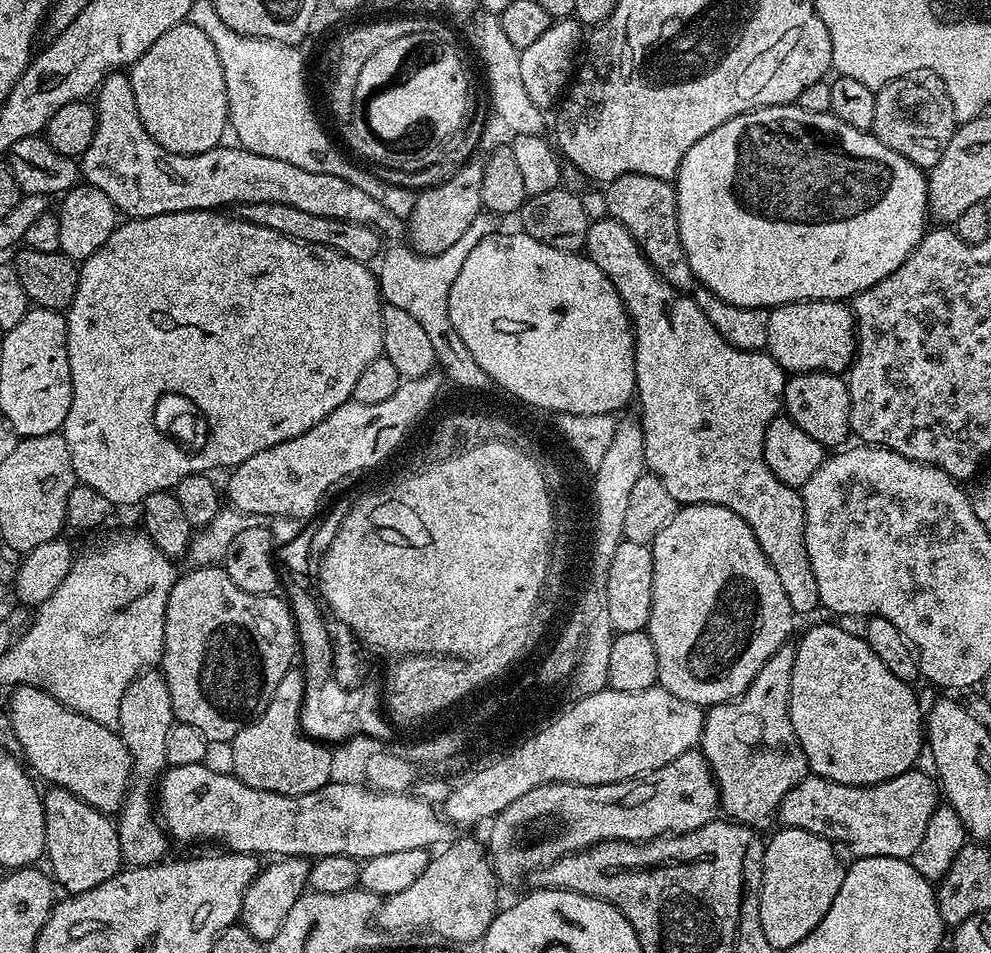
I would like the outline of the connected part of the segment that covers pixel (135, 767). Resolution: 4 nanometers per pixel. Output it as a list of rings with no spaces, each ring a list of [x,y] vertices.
[[[145,670],[130,682],[126,694],[122,694],[122,710],[118,710],[118,731],[132,759],[132,770],[137,781],[152,780],[165,771],[166,734],[170,734],[174,717],[170,690],[163,675],[156,670]]]

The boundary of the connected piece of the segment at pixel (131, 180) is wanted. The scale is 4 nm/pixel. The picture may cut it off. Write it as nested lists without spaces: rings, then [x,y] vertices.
[[[123,71],[111,72],[100,83],[94,96],[94,107],[94,142],[90,142],[79,161],[80,170],[83,179],[102,190],[117,213],[125,217],[150,218],[171,212],[220,210],[225,207],[223,204],[283,202],[285,206],[294,206],[306,214],[318,214],[318,218],[365,224],[387,239],[389,236],[396,240],[405,235],[403,219],[400,221],[378,197],[363,192],[360,184],[346,182],[346,178],[302,170],[302,166],[294,166],[294,162],[266,158],[239,146],[217,146],[196,156],[178,154],[158,146],[142,126],[142,118],[138,118],[132,81]]]

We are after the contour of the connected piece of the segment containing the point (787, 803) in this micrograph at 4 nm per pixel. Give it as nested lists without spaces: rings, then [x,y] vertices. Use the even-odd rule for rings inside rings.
[[[920,771],[904,772],[898,778],[890,778],[881,784],[869,784],[866,788],[839,784],[809,774],[802,782],[798,782],[798,786],[790,790],[790,794],[786,794],[786,798],[782,798],[778,809],[779,823],[785,828],[810,830],[810,834],[818,834],[831,840],[833,845],[841,849],[849,848],[853,852],[851,855],[856,858],[885,856],[907,860],[914,854],[914,850],[918,850],[918,842],[922,842],[922,834],[926,834],[926,826],[938,807],[937,781],[931,775],[928,777],[926,773]]]

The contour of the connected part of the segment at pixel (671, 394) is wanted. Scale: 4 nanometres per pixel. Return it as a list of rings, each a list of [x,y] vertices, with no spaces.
[[[605,218],[591,221],[588,225],[583,251],[588,259],[594,262],[594,266],[598,266],[598,270],[602,270],[602,274],[606,274],[606,278],[610,278],[610,282],[614,282],[614,290],[618,290],[618,298],[622,298],[624,309],[632,319],[632,331],[636,334],[636,361],[634,362],[636,396],[638,401],[640,400],[638,419],[644,431],[644,463],[647,471],[660,479],[662,486],[666,486],[670,498],[674,498],[677,505],[717,504],[726,506],[726,510],[734,510],[734,514],[741,516],[746,522],[746,526],[750,526],[754,538],[758,538],[758,546],[762,546],[762,554],[766,554],[770,566],[774,566],[774,570],[778,574],[778,582],[782,582],[782,590],[786,590],[786,598],[790,598],[793,613],[800,614],[800,612],[812,612],[815,608],[819,609],[821,602],[818,598],[818,582],[814,582],[814,570],[810,570],[810,558],[806,554],[806,542],[804,541],[804,497],[797,489],[778,482],[778,478],[774,478],[774,474],[770,474],[770,466],[766,466],[766,458],[762,450],[762,442],[766,438],[766,426],[770,426],[774,417],[781,415],[782,412],[782,397],[786,379],[784,369],[780,367],[774,357],[768,355],[767,351],[743,352],[741,348],[730,346],[730,342],[726,342],[722,338],[722,334],[718,334],[718,330],[714,330],[710,318],[706,318],[703,310],[696,305],[695,299],[667,284],[654,270],[654,266],[650,266],[650,262],[638,246],[638,242],[634,242],[630,232],[617,220]]]

